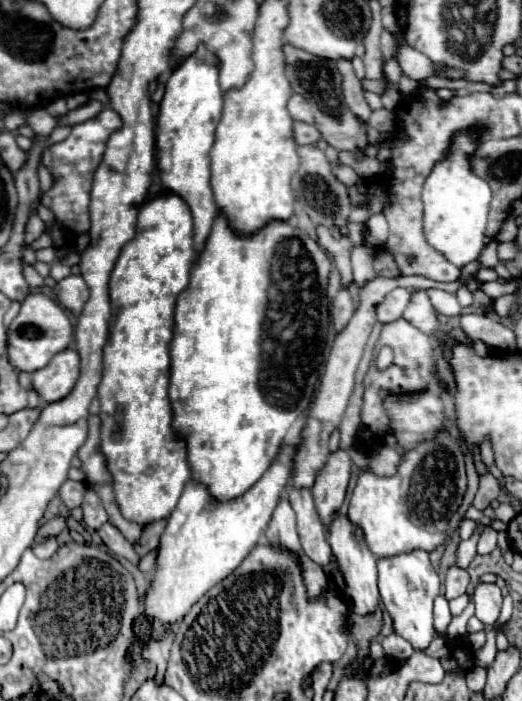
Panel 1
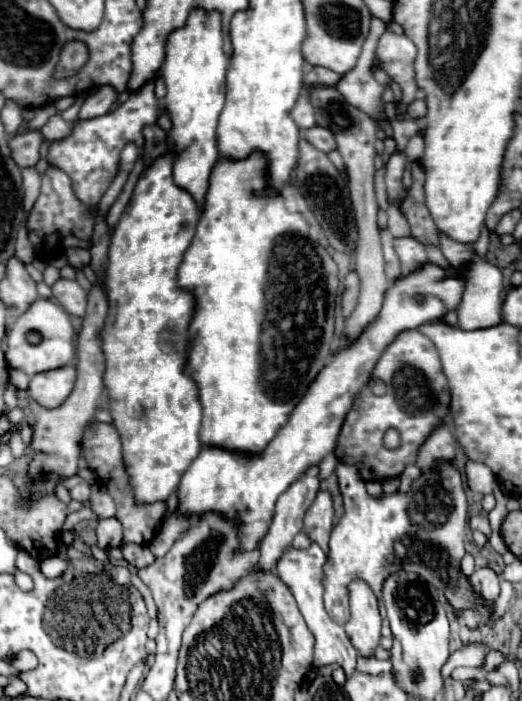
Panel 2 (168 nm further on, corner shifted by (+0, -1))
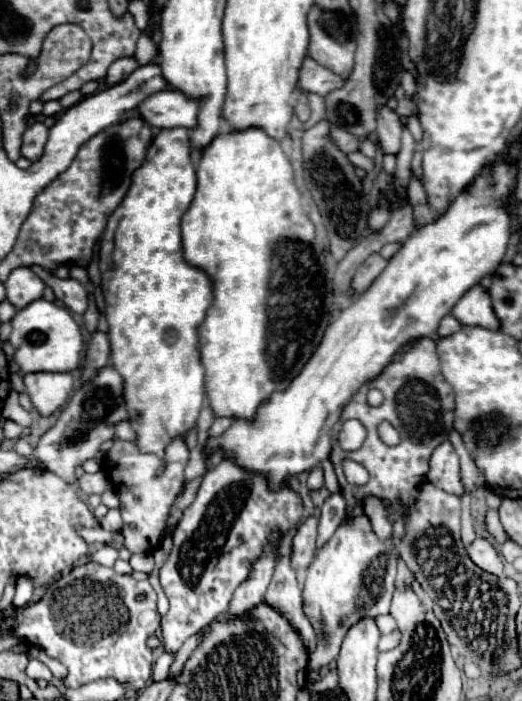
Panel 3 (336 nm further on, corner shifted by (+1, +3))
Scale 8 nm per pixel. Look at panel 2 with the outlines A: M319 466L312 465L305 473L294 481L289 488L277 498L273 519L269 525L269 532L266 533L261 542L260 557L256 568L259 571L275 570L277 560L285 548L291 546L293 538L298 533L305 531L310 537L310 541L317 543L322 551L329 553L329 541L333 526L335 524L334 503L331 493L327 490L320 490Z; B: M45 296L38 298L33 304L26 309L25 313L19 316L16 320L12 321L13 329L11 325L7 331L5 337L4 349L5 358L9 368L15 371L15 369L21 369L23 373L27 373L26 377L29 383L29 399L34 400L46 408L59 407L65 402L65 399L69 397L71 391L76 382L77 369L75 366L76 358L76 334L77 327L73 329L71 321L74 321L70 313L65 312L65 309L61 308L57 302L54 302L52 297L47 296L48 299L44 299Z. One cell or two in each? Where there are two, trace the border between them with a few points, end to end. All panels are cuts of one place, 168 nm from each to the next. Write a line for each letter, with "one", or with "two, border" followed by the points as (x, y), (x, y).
A: two, border (319, 489), (312, 503), (304, 512), (302, 529)
B: two, border (74, 363), (36, 372), (27, 377)

